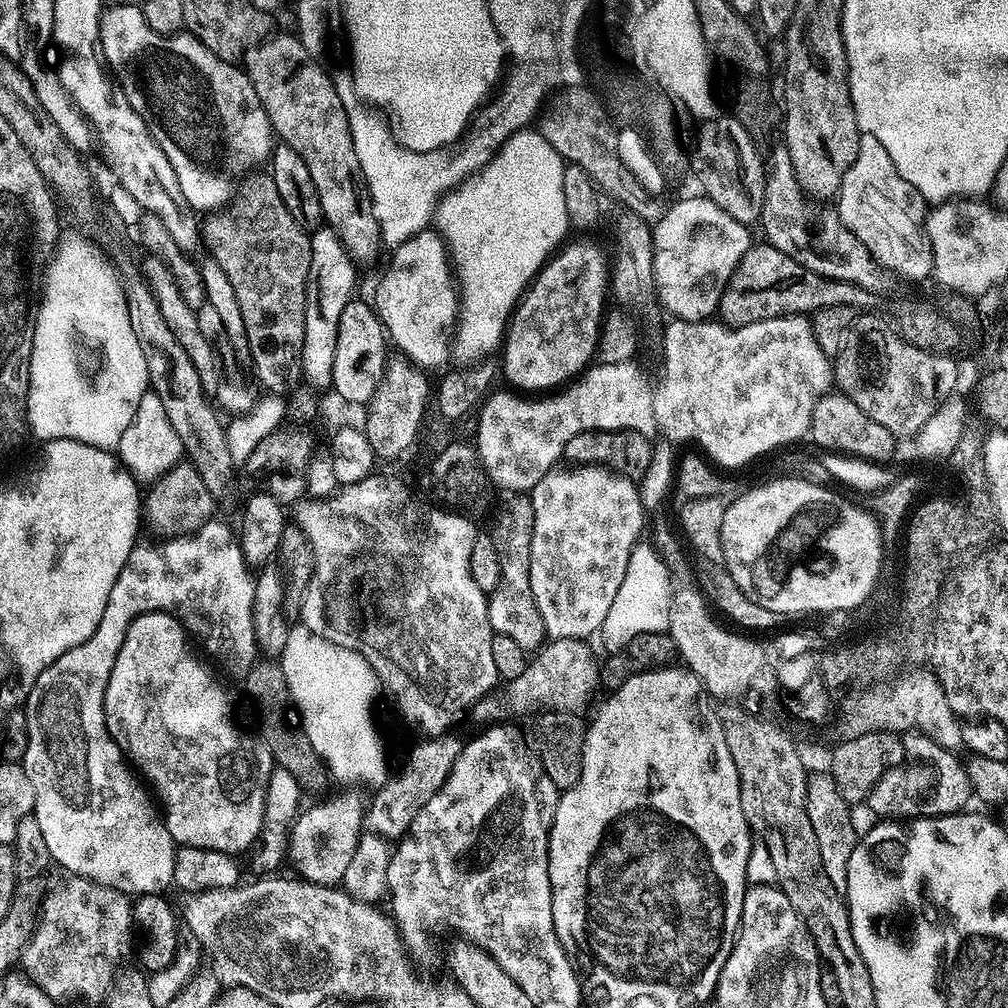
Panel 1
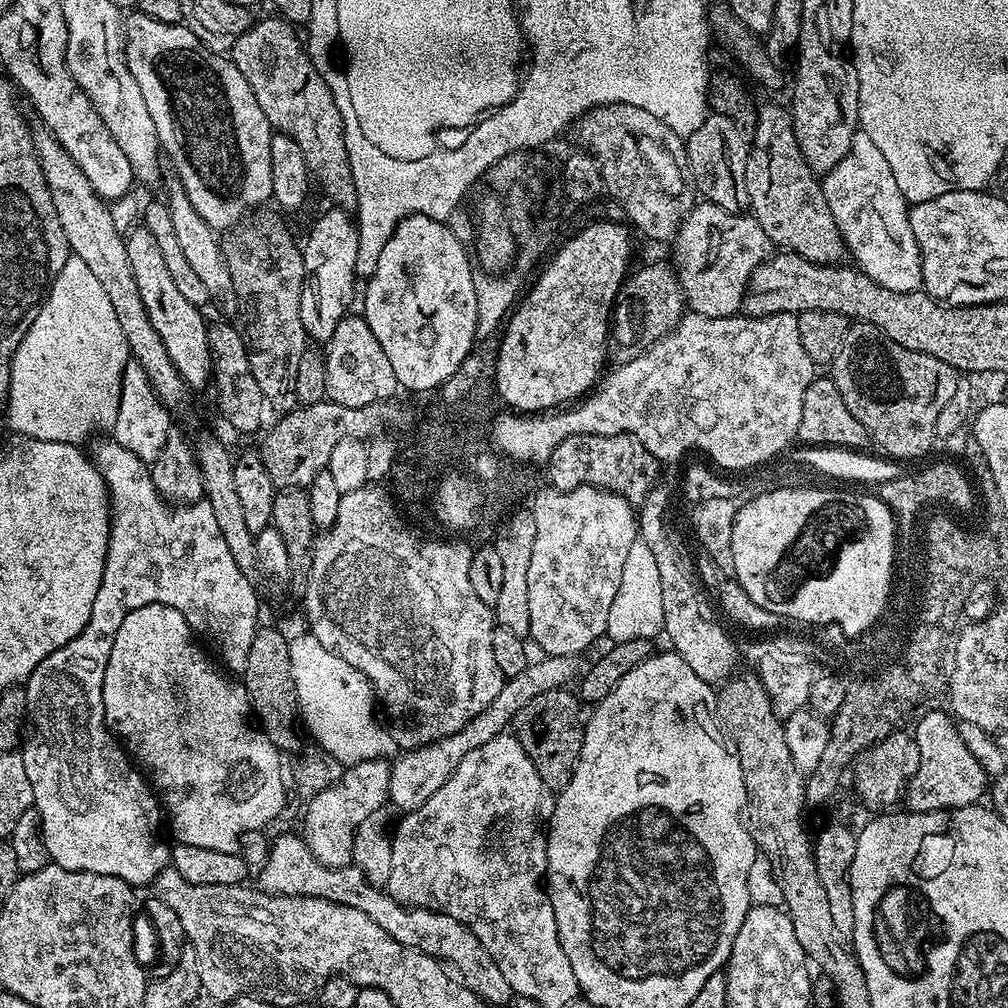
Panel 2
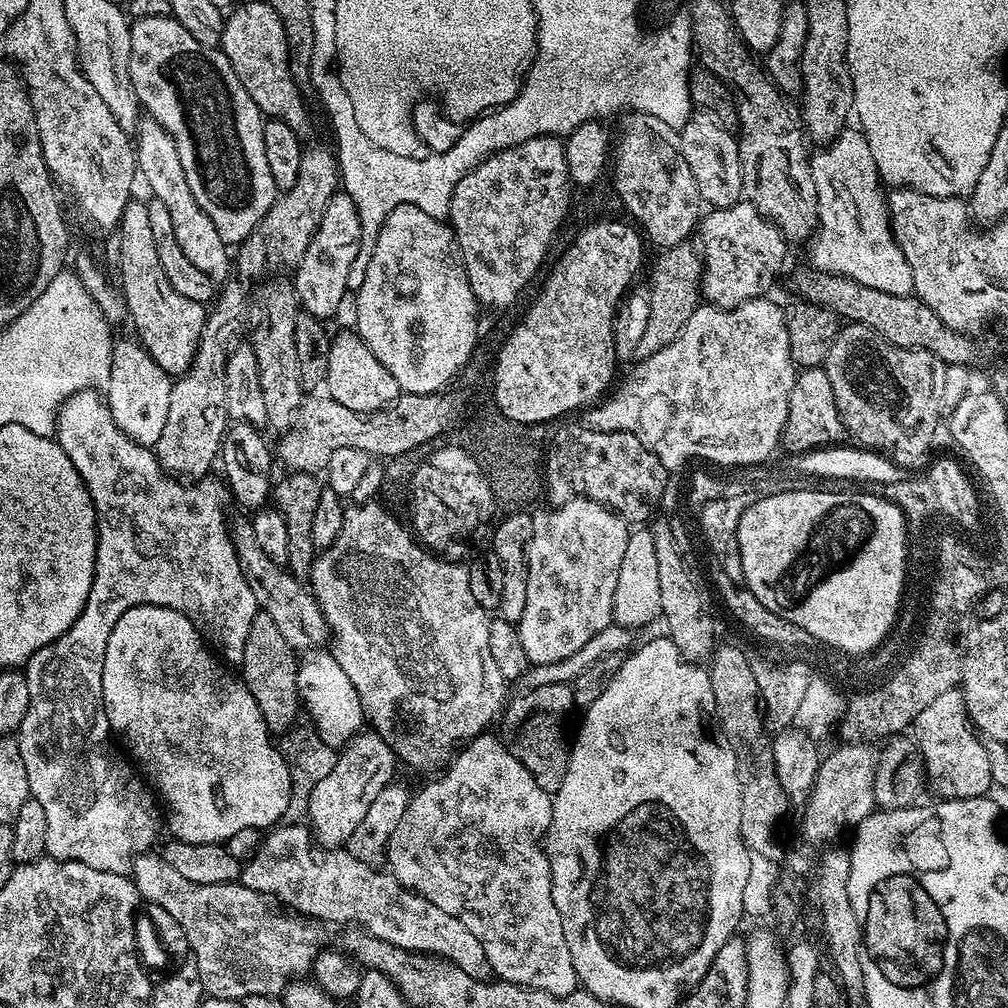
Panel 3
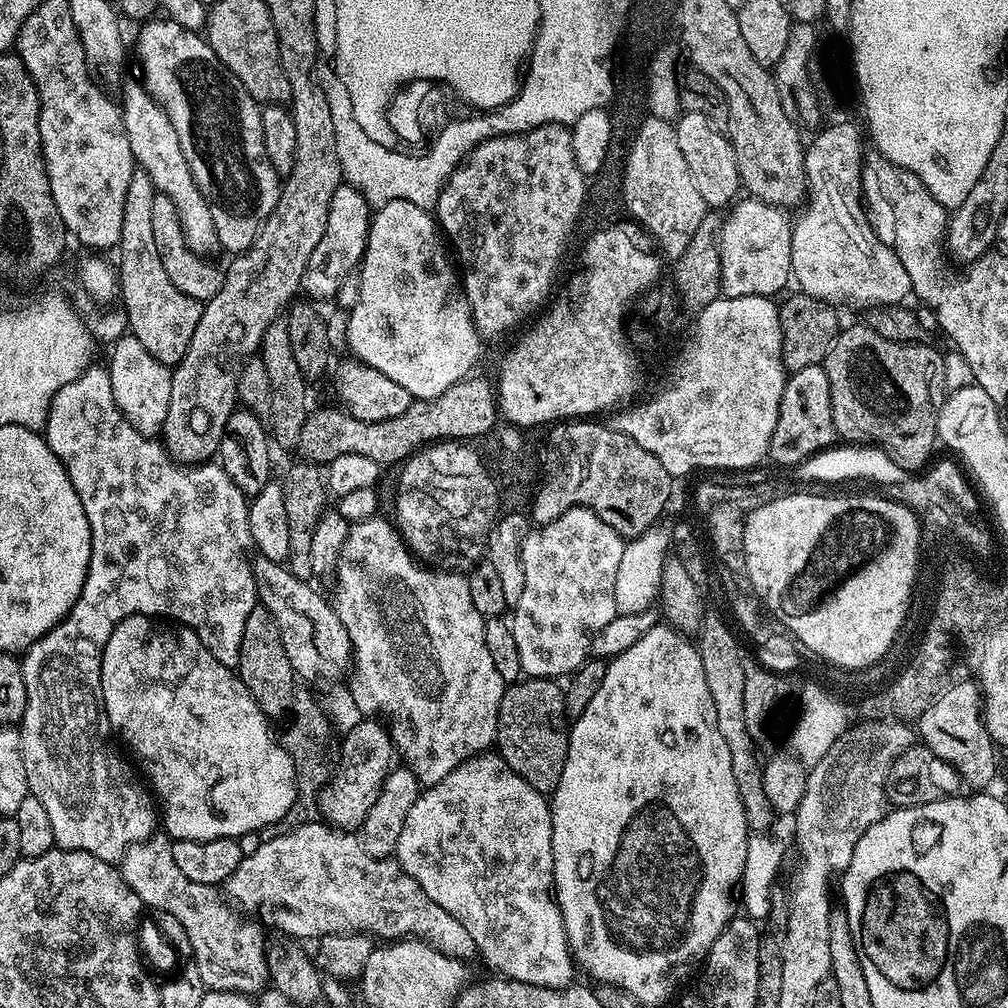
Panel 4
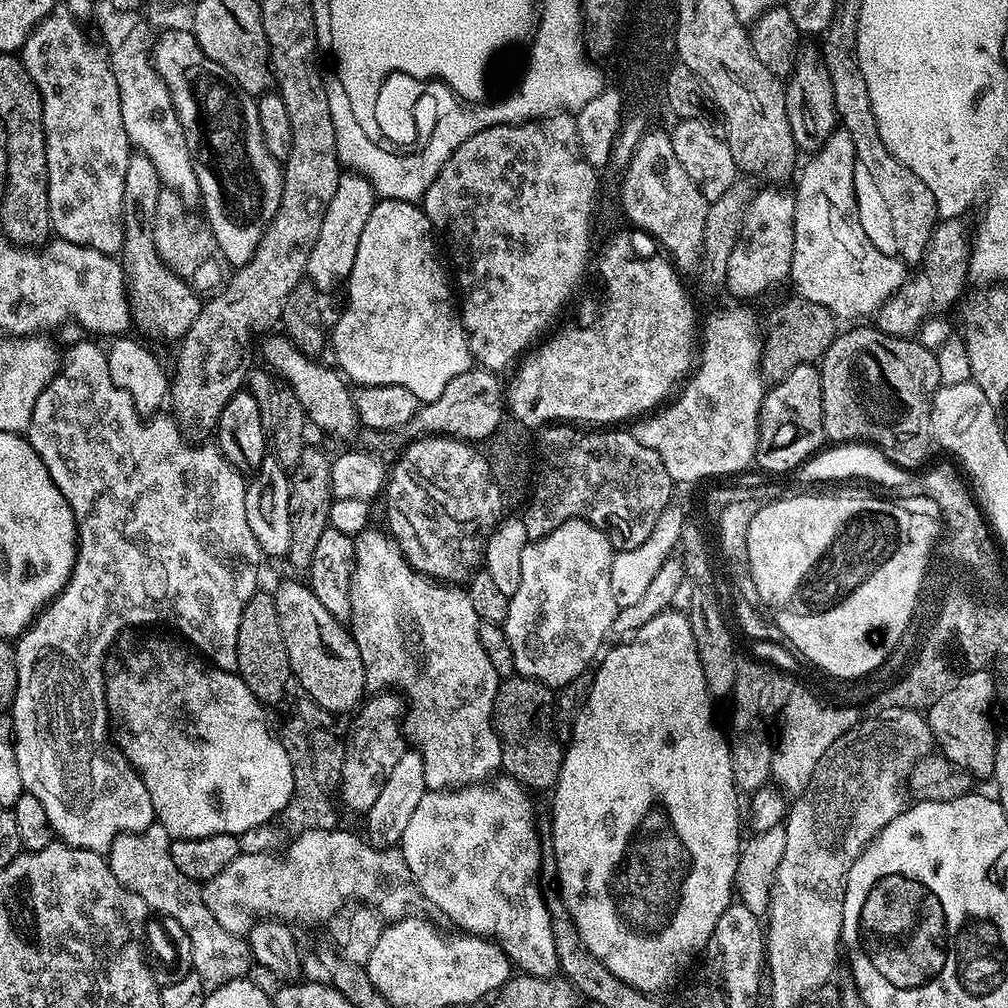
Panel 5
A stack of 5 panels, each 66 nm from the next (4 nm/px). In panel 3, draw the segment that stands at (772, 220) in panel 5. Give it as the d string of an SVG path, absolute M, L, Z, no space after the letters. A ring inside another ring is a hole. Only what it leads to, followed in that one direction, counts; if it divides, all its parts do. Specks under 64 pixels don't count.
M749 202L729 208L712 208L698 225L698 237L704 243L702 296L716 308L733 308L742 302L760 298L784 264L789 241Z

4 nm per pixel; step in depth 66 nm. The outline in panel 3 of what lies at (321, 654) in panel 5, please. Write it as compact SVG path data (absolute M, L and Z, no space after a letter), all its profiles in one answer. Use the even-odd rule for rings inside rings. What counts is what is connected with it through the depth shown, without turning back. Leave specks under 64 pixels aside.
M247 515L244 516L231 517L230 531L238 566L250 586L250 591L254 594L257 609L270 614L270 618L274 618L274 623L278 625L282 638L286 638L289 648L293 650L323 649L329 643L330 633L316 597L288 571L283 563L266 558L266 554L262 554L262 546L258 546L258 538L254 535L252 521Z

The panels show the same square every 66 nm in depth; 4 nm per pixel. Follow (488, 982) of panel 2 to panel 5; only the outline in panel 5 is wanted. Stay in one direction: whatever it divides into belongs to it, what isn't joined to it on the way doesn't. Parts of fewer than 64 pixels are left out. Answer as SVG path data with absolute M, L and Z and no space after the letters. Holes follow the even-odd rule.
M308 828L288 849L283 849L284 856L266 852L241 852L222 874L203 881L200 893L206 910L214 916L214 922L222 930L239 933L240 927L251 925L257 918L271 918L283 921L289 926L296 924L324 924L335 917L349 902L367 905L384 922L395 922L413 915L422 904L422 897L416 881L406 866L406 858L399 847L374 848L367 839L355 836L352 832L343 832L340 828Z

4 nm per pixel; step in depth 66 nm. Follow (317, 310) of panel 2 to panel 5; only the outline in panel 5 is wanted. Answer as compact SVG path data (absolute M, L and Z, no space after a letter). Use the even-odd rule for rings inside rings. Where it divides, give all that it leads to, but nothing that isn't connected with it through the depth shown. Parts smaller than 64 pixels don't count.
M341 171L338 178L338 190L334 190L334 198L330 198L330 206L326 206L326 218L322 218L322 230L318 230L318 242L314 242L314 250L310 250L310 262L306 262L306 276L321 293L327 294L347 281L350 270L354 270L354 254L358 254L358 238L362 238L362 230L366 227L366 218L370 218L370 210L374 210L378 197L372 184L357 172Z

